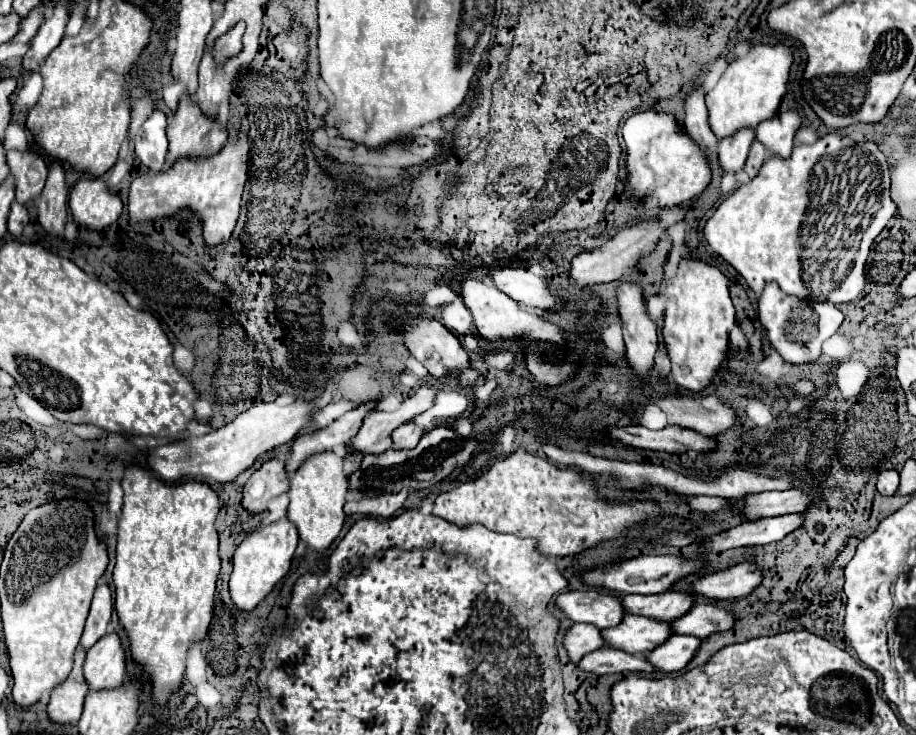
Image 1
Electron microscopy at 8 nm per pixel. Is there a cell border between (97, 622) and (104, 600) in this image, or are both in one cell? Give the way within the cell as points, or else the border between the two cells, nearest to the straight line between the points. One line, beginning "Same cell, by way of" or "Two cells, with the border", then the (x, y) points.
Same cell, by way of (104, 611)

